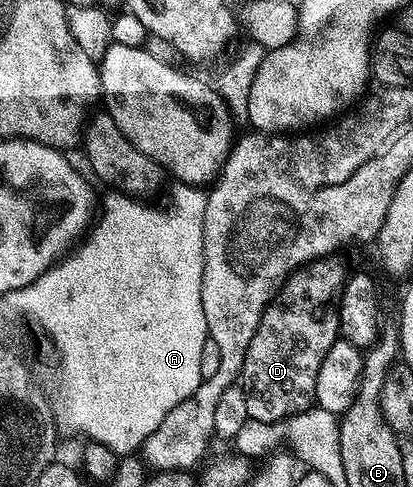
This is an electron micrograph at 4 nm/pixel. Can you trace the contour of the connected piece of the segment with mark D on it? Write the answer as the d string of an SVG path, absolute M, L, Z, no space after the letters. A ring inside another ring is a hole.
M320 261L291 276L262 313L262 321L250 341L250 349L246 349L242 372L246 413L253 423L276 425L313 406L318 365L322 365L322 357L326 357L330 345L334 345L334 341L340 338L340 295L344 291L346 271L340 267L331 267L330 264L328 261Z

